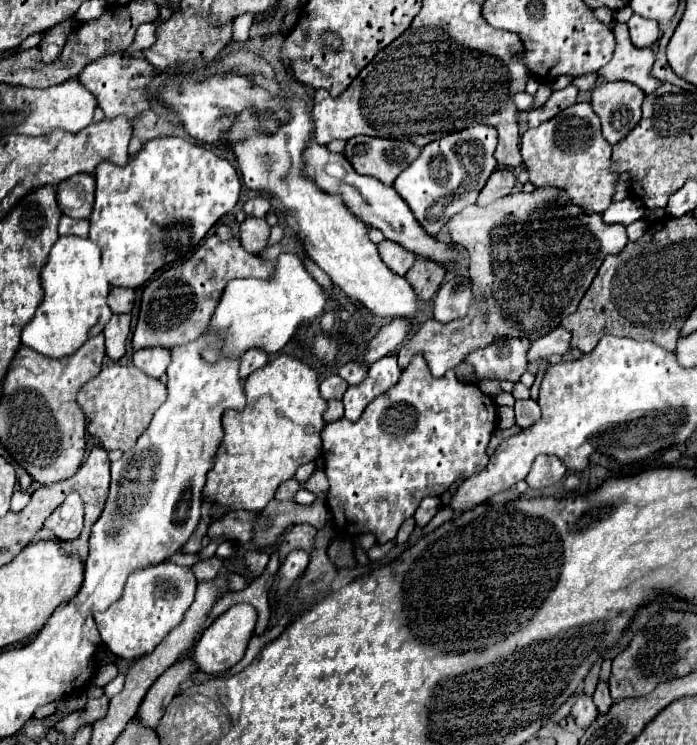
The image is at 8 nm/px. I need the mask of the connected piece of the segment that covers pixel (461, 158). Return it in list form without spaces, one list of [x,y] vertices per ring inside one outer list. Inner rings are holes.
[[[472,124],[424,146],[420,158],[396,178],[394,190],[410,206],[412,214],[430,236],[444,232],[444,224],[456,212],[476,204],[480,188],[484,188],[484,182],[488,182],[488,176],[492,176],[498,166],[494,158],[496,144],[496,128],[488,124]]]

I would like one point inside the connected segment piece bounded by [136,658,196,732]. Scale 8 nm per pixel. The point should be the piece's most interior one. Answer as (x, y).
(166, 687)

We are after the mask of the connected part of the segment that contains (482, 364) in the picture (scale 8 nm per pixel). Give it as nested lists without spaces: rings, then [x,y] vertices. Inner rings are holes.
[[[500,338],[494,346],[472,352],[466,362],[474,366],[476,380],[494,378],[518,382],[528,366],[528,348],[530,342],[526,338]]]

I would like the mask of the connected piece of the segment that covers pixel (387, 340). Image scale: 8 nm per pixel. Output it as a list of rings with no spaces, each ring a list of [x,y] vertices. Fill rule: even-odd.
[[[394,318],[388,326],[384,326],[384,328],[380,330],[378,336],[374,336],[374,338],[370,340],[368,352],[364,354],[364,362],[366,362],[366,364],[374,364],[374,362],[380,360],[382,356],[392,354],[394,350],[398,350],[398,348],[404,344],[404,340],[406,340],[408,332],[412,330],[412,326],[414,326],[412,320]]]

